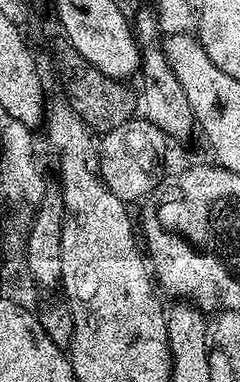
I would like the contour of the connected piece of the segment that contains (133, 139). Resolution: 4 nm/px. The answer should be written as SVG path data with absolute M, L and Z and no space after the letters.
M133 118L127 124L103 133L98 140L98 171L111 192L125 202L143 201L160 185L160 159L166 138L149 120Z

